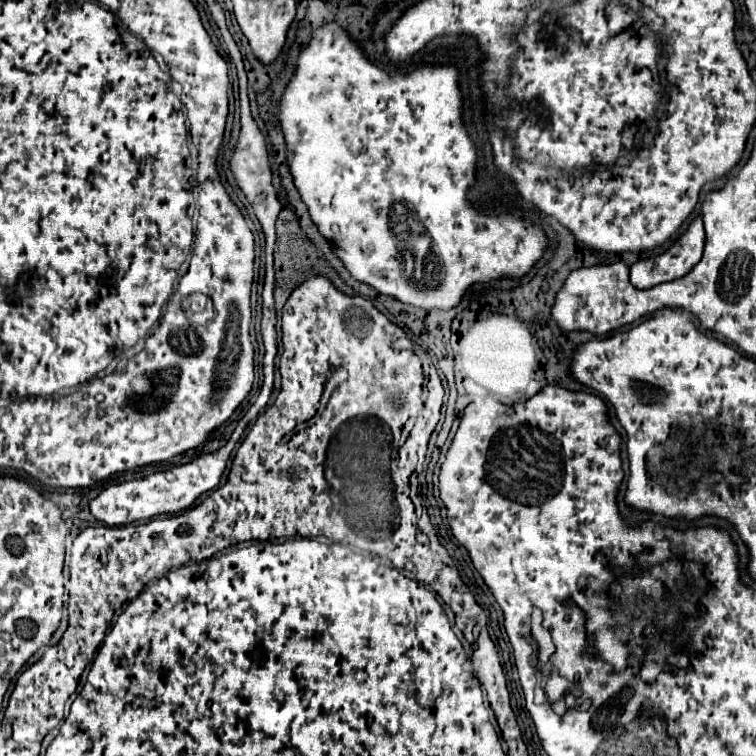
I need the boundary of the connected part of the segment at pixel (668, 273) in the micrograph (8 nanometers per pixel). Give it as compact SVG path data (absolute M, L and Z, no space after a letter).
M695 219L685 235L663 255L641 259L631 265L631 283L637 289L651 289L659 283L687 275L703 257L705 229L703 221Z

